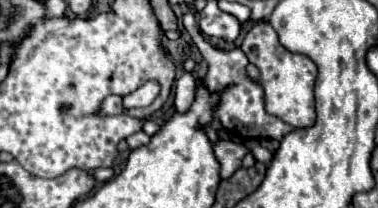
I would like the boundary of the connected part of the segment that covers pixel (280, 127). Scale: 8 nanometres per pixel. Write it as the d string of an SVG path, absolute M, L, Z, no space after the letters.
M199 38L197 50L201 52L201 56L207 62L207 74L203 78L203 86L209 92L217 92L221 98L215 106L215 118L221 122L223 128L227 128L229 132L233 132L235 136L243 138L243 140L281 140L287 132L293 130L291 124L283 122L277 116L271 116L265 112L263 106L263 86L247 76L247 56L243 54L243 50L239 48L231 48L231 50L217 50L211 44L207 44L203 38Z

